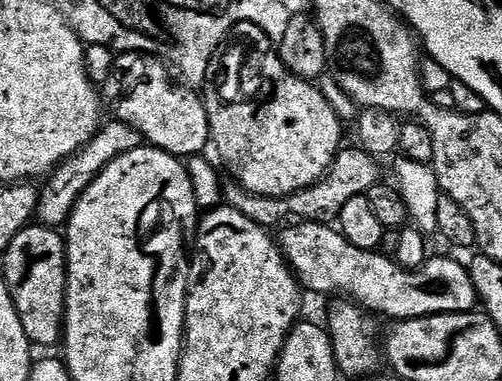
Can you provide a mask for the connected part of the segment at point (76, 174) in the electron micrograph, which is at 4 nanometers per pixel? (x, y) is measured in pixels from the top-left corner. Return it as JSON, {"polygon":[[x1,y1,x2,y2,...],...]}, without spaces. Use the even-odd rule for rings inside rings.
{"polygon":[[116,119,106,120,97,134,78,153,74,153,70,160,62,161,44,182,45,190,43,188,40,190,37,202,36,220,46,225,48,229,64,226,68,222,69,214,73,212,73,206,85,193,85,188,105,170,107,163,119,159,119,155,127,155,127,151,142,148,142,145,142,135,135,131,135,127]]}

